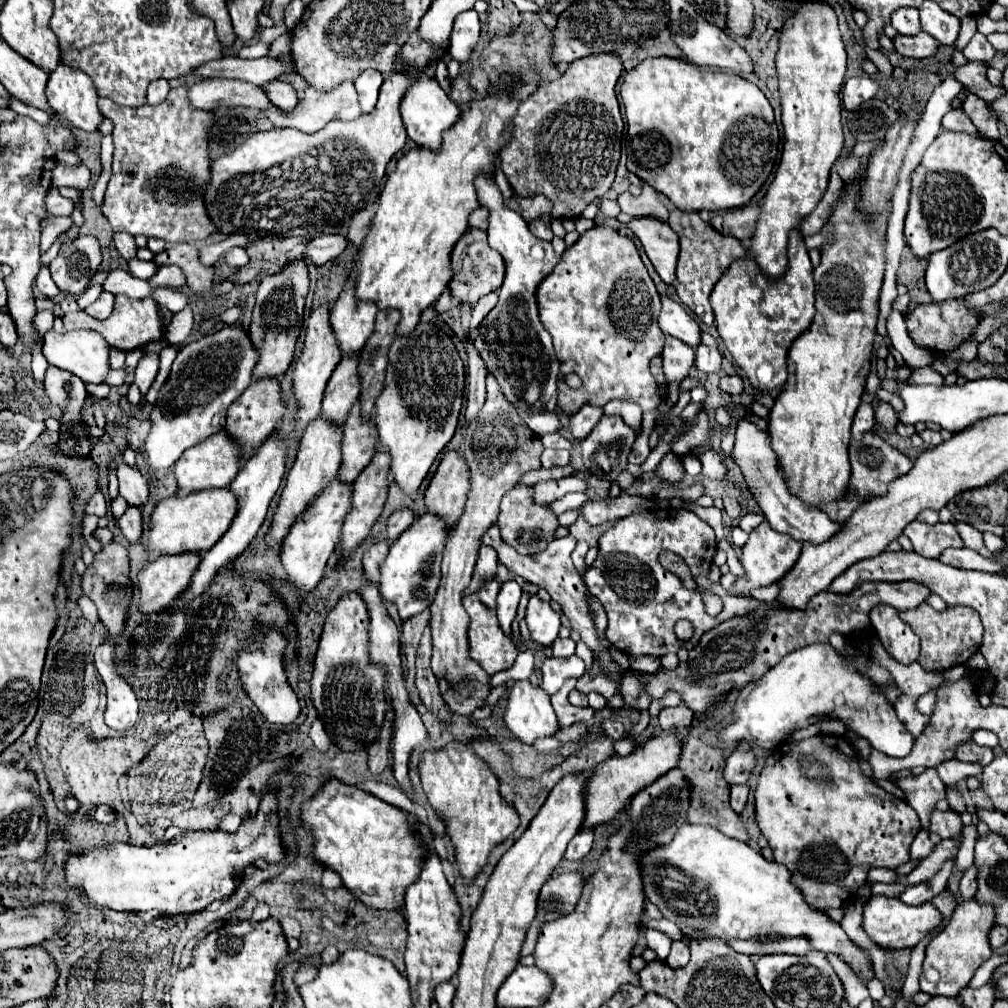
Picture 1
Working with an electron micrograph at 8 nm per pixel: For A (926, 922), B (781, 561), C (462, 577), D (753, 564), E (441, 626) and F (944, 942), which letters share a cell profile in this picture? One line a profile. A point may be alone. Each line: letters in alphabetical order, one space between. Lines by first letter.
A
B D
C E
F

